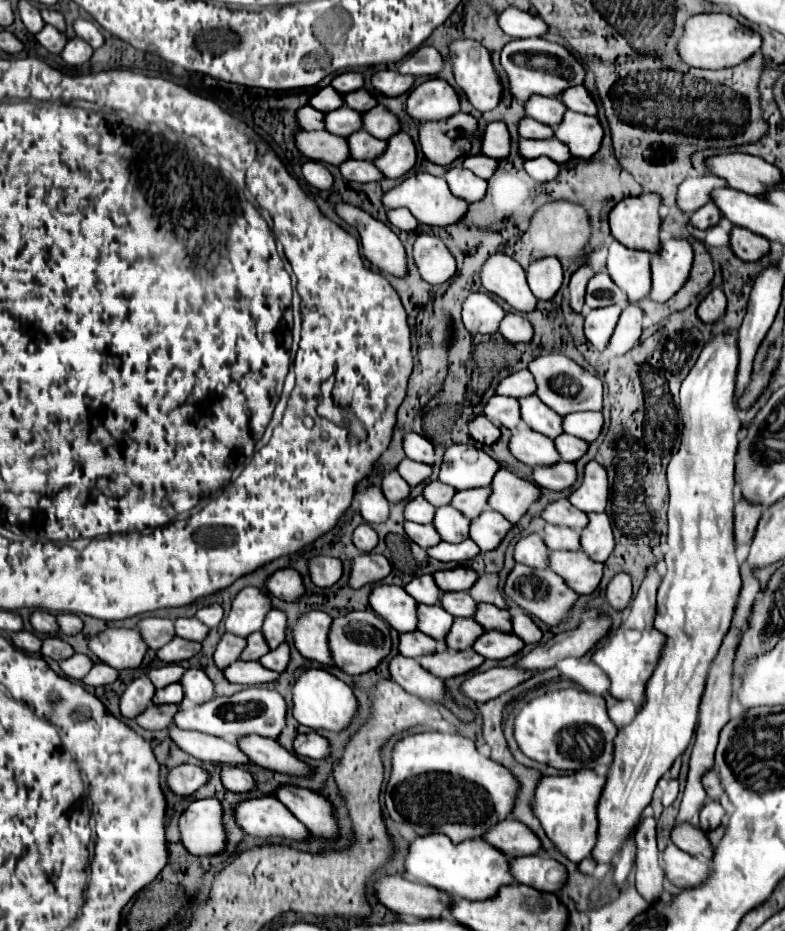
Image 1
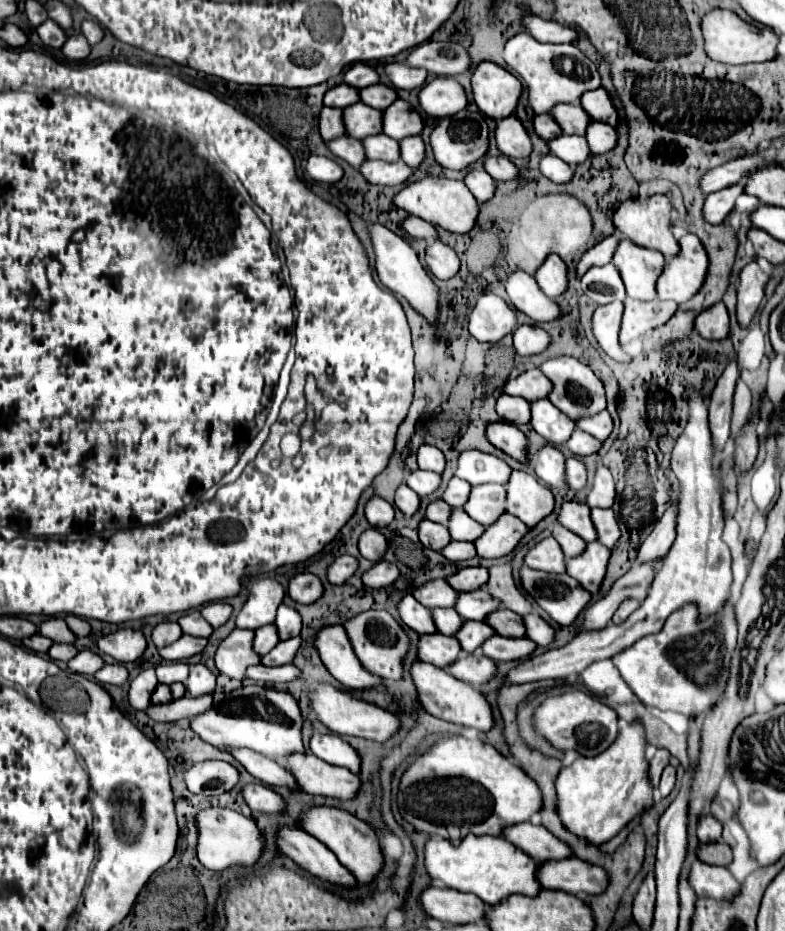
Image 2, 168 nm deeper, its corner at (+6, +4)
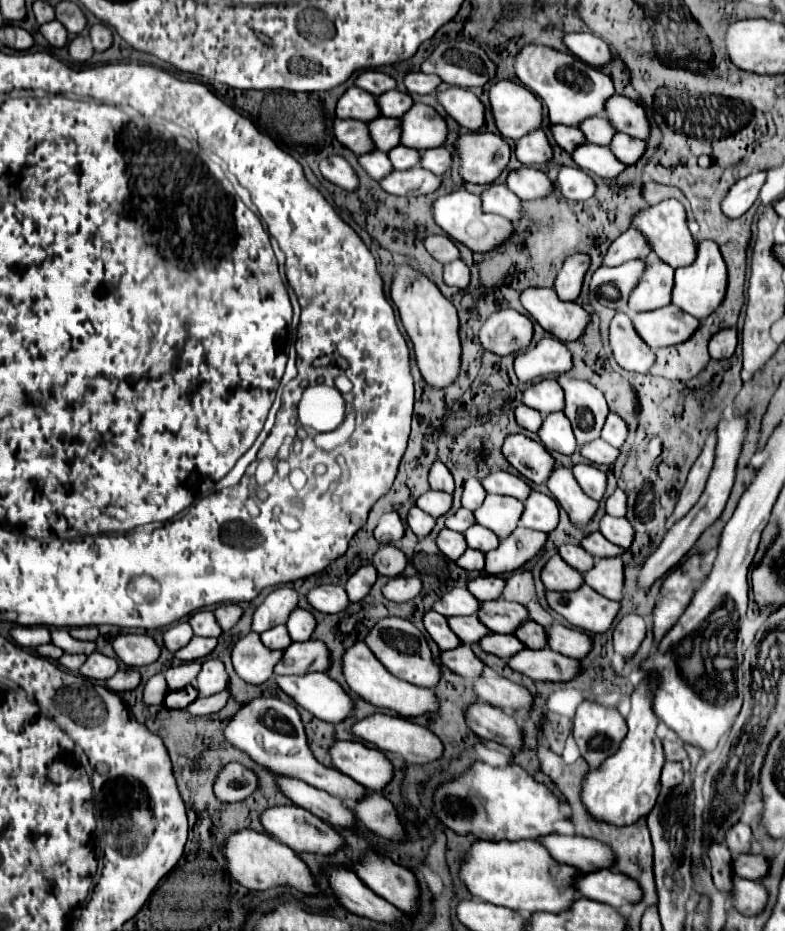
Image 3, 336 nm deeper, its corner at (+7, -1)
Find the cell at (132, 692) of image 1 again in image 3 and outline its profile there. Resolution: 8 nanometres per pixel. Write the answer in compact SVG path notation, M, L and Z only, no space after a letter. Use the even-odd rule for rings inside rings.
M161 673L153 675L143 687L143 703L145 705L161 705L165 695L167 695L167 683Z

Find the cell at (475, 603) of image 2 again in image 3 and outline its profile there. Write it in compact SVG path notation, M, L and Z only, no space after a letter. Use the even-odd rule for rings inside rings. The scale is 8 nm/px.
M501 597L481 603L477 609L477 617L481 619L481 623L489 625L489 631L493 633L513 633L517 625L529 619L527 609L523 605L505 601Z

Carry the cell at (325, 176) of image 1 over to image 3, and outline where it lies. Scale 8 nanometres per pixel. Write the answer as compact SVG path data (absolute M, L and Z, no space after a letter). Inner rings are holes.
M331 155L331 157L323 159L319 163L319 171L321 171L321 175L327 181L331 181L333 185L337 185L341 189L353 191L357 187L357 175L355 175L355 171L351 169L351 165L343 157Z

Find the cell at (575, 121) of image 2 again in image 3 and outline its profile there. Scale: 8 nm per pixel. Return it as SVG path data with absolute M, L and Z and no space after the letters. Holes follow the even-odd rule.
M597 115L597 117L589 117L589 119L581 121L579 129L583 131L585 139L595 145L609 145L611 137L615 133L613 125L607 121L605 115Z

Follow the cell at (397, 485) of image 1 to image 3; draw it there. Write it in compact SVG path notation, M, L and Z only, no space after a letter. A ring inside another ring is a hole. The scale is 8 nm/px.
M413 507L413 509L409 509L407 525L413 529L413 533L415 533L415 535L421 535L421 537L423 537L423 535L427 535L427 533L433 529L435 519L433 519L433 517L429 517L429 513L425 513L425 511L421 511L421 509Z

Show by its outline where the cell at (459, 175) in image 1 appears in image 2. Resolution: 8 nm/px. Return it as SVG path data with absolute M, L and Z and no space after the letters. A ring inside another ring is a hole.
M478 166L466 174L464 184L470 188L470 192L476 196L478 202L488 202L496 192L494 178L484 168L478 168Z

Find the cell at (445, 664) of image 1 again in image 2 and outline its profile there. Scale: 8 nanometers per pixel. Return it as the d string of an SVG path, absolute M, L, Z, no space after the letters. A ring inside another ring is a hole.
M462 652L462 656L456 660L456 664L450 666L448 670L454 678L458 678L462 682L468 682L472 686L482 686L482 684L490 682L490 678L496 676L496 662L484 654L480 658L480 656Z

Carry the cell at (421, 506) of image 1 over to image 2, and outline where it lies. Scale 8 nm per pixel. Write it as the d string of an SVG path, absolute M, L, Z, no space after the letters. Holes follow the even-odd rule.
M444 500L430 502L428 510L426 510L426 518L432 520L432 522L440 522L440 524L448 524L450 514L452 514L452 506L446 504Z

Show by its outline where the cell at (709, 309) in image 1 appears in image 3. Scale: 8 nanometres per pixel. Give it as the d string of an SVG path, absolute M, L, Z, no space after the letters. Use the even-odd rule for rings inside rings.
M725 327L711 337L709 355L711 355L711 359L727 359L733 355L735 345L737 345L737 329Z

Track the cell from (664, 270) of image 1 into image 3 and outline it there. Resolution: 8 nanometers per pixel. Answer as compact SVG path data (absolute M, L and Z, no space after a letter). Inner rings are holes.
M701 241L701 243L697 243L695 261L687 267L675 269L675 285L673 285L673 293L671 293L671 303L697 319L705 319L723 301L725 285L727 285L727 267L723 263L717 243Z

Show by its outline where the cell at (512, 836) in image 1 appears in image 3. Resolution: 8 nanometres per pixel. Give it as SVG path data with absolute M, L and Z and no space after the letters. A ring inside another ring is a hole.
M555 833L539 837L537 841L549 851L549 855L555 861L563 865L571 865L579 869L581 873L613 867L613 853L601 841L585 839L579 835L565 837L565 835L555 835Z

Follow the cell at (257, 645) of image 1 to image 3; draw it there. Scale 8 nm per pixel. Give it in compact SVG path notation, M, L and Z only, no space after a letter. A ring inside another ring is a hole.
M277 625L265 633L261 633L261 641L267 649L287 649L291 645L291 637L285 625Z

